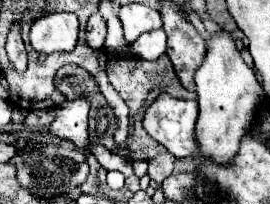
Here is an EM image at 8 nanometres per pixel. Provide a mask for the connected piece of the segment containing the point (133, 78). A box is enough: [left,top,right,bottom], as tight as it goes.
[108,55,196,127]

